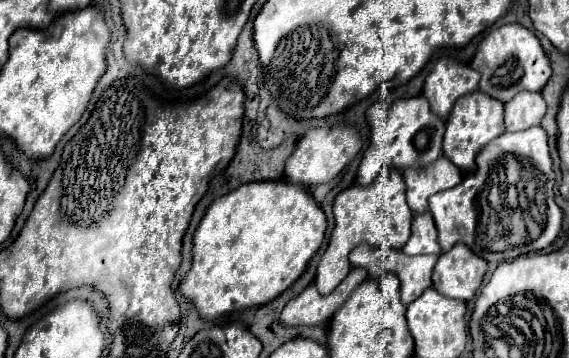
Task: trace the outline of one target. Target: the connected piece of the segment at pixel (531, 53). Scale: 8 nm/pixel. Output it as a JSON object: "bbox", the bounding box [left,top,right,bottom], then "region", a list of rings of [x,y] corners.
{"bbox":[472,25,550,101],"region":[[[502,25],[488,33],[472,63],[472,69],[480,73],[480,89],[500,101],[510,101],[520,91],[542,91],[550,79],[550,61],[538,41],[538,37],[522,25]]]}

